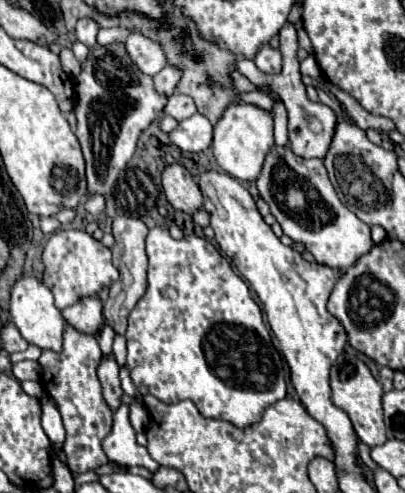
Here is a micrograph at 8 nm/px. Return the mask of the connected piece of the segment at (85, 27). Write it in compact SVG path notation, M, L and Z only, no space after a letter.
M81 18L75 26L75 32L77 32L79 42L83 42L87 46L93 46L95 38L97 38L97 32L99 32L99 24L93 18Z

